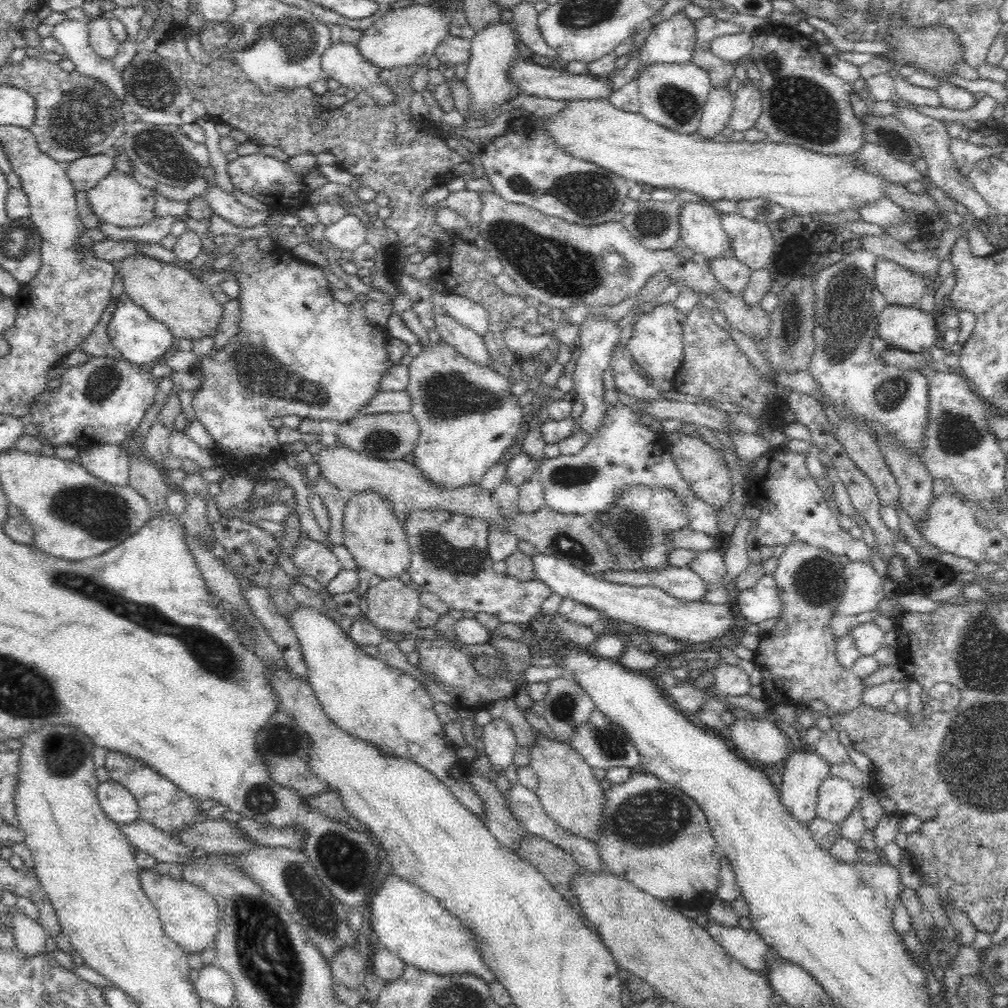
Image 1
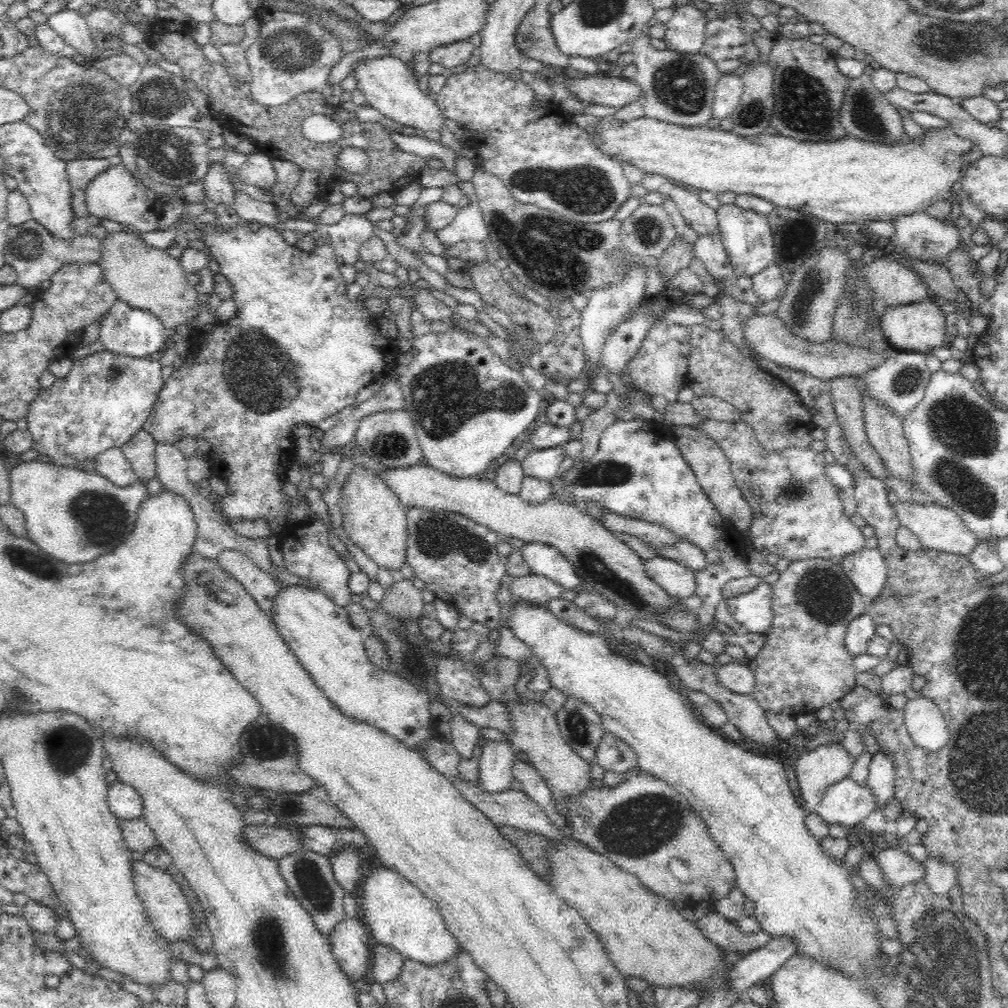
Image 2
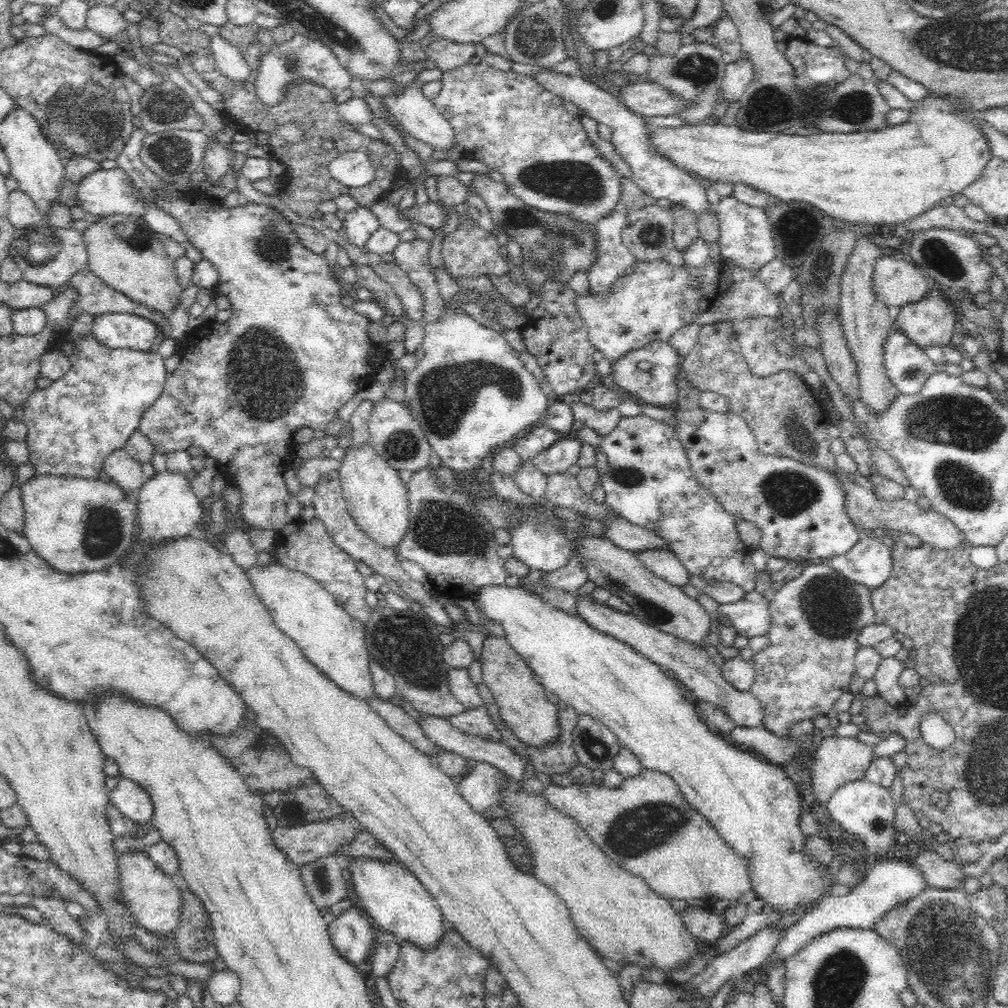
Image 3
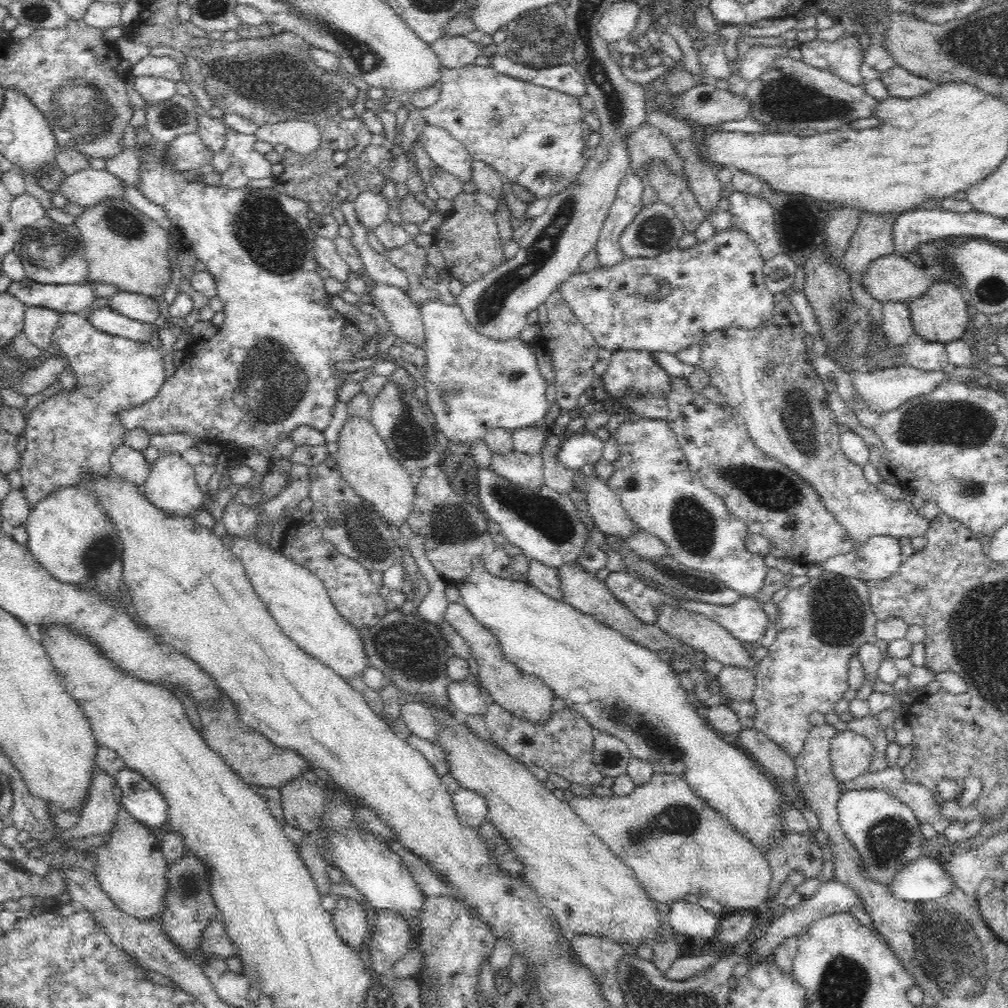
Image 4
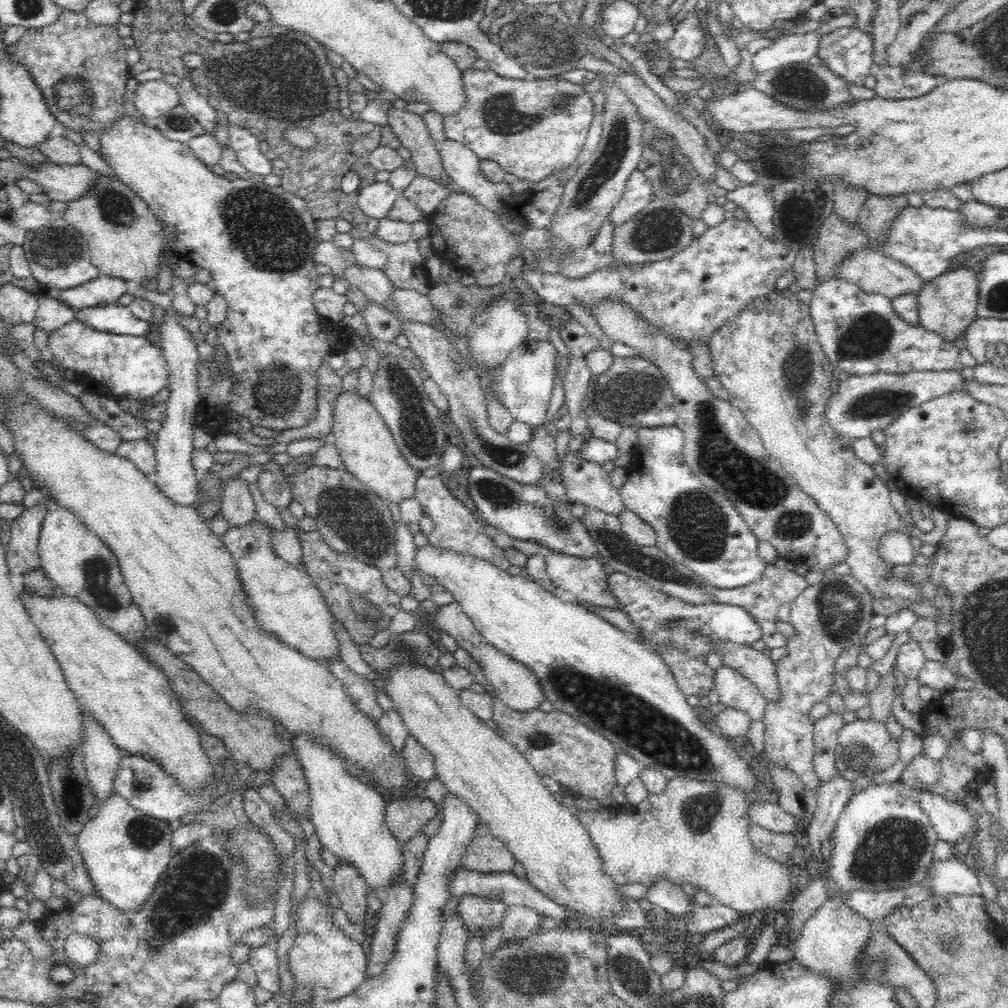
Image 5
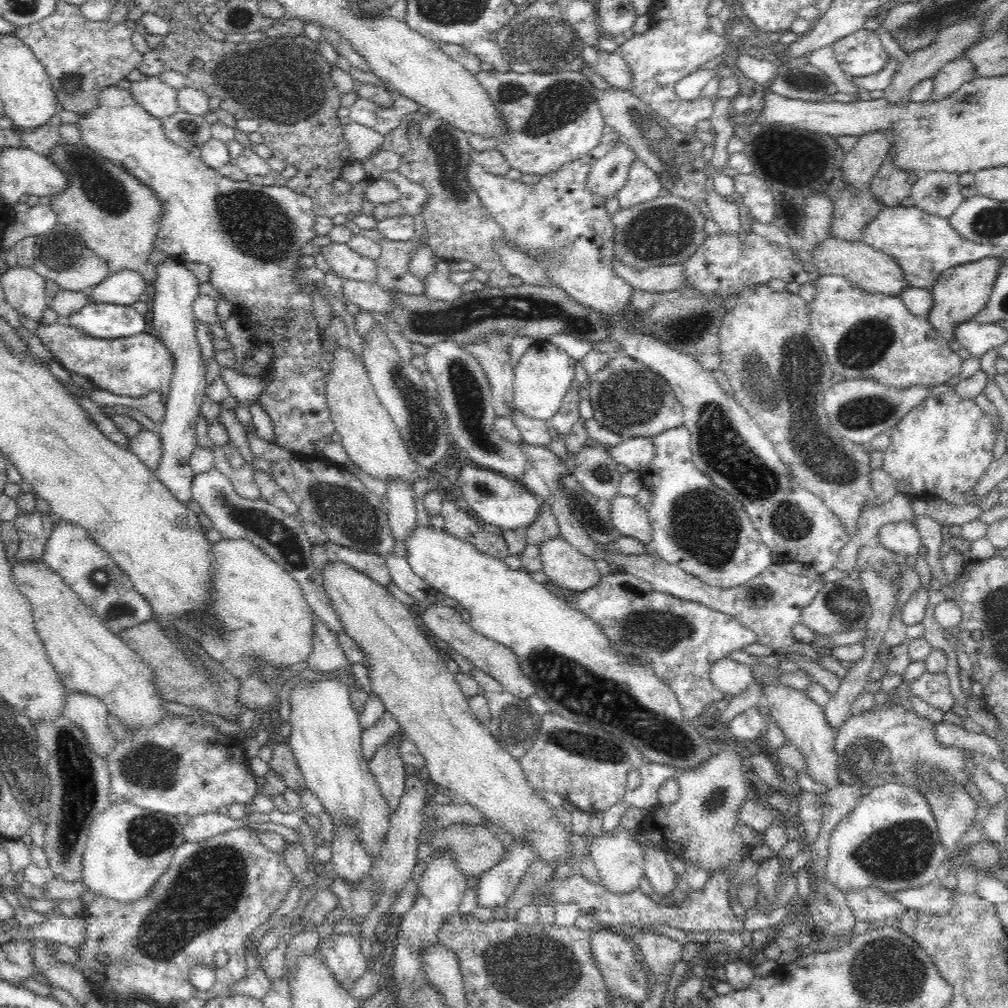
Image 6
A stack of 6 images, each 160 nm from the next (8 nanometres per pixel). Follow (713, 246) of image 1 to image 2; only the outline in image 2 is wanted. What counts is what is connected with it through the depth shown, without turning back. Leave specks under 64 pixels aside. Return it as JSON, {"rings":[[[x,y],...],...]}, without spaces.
{"rings":[[[652,173],[644,174],[640,182],[647,192],[660,192],[665,199],[673,200],[694,232],[719,235],[716,211],[700,199],[696,189],[680,187],[671,178]]]}

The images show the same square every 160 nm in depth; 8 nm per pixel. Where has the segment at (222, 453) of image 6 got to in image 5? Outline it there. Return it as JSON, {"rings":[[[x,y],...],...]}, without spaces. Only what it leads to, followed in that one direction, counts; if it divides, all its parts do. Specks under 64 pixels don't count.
{"rings":[[[239,474],[228,478],[224,483],[221,511],[231,527],[246,524],[255,514],[256,503],[252,499],[249,485],[250,482],[241,479]]]}

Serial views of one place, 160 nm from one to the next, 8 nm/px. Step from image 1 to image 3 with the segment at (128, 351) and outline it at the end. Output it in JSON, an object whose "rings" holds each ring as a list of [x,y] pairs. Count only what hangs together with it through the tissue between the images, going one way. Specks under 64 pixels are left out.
{"rings":[[[104,313],[93,321],[93,335],[108,348],[151,351],[158,336],[156,324],[136,313]]]}

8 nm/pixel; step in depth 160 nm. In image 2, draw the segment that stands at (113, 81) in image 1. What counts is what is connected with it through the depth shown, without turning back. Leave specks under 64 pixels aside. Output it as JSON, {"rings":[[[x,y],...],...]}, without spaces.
{"rings":[[[66,7],[50,15],[47,23],[82,56],[90,56],[97,52],[87,20],[79,10]]]}

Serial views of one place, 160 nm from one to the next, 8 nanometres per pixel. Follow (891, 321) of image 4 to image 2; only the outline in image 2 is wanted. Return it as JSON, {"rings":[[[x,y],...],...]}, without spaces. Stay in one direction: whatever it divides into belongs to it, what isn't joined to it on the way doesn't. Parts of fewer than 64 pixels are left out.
{"rings":[[[892,346],[886,348],[887,358],[876,369],[866,373],[864,387],[869,394],[887,404],[898,416],[904,417],[924,398],[925,390],[931,378],[926,358],[928,353],[902,350]]]}

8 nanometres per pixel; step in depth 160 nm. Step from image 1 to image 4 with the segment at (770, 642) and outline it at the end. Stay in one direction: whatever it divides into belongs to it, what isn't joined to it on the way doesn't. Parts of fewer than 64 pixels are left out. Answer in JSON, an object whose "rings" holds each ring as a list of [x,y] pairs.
{"rings":[[[826,572],[820,578],[810,579],[802,588],[792,589],[778,605],[779,617],[776,624],[771,626],[776,630],[776,640],[770,646],[769,653],[759,660],[755,668],[754,729],[782,748],[794,762],[803,751],[808,733],[813,727],[809,717],[814,712],[826,715],[845,697],[846,689],[849,687],[846,681],[850,657],[860,646],[867,643],[876,645],[880,642],[876,637],[876,626],[879,621],[871,610],[867,584],[866,581]]]}

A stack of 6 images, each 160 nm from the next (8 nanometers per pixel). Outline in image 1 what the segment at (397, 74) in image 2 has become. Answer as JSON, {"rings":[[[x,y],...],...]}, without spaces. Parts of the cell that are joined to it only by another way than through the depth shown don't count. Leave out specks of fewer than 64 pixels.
{"rings":[[[334,43],[322,58],[326,78],[340,82],[349,91],[368,96],[381,108],[394,108],[398,104],[398,95],[392,85],[382,81],[384,68],[368,62],[356,47]]]}

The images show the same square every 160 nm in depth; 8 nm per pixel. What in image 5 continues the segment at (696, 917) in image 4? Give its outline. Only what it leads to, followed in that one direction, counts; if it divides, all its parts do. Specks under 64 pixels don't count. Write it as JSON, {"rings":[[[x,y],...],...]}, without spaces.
{"rings":[[[658,876],[650,886],[648,886],[647,895],[648,900],[654,906],[664,908],[666,912],[670,912],[672,916],[678,918],[689,918],[690,915],[690,897],[680,887],[679,884]]]}

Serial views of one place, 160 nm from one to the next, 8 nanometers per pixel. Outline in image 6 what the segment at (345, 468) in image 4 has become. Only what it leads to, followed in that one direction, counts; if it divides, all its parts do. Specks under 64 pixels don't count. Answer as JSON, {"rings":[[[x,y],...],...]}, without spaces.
{"rings":[[[344,341],[338,342],[338,347],[331,356],[333,358],[327,371],[325,399],[329,417],[334,423],[335,432],[342,438],[341,444],[349,460],[370,476],[376,476],[383,481],[401,478],[408,482],[417,482],[423,476],[423,472],[408,452],[406,443],[387,408],[378,398],[363,357],[354,353],[348,342]]]}

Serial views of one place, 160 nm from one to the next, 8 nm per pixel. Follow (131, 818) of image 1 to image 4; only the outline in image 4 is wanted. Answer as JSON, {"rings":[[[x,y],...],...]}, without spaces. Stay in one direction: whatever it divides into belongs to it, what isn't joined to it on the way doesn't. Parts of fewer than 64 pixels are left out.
{"rings":[[[124,766],[113,777],[121,790],[124,808],[136,820],[153,829],[162,827],[167,822],[169,817],[167,800],[143,774]]]}

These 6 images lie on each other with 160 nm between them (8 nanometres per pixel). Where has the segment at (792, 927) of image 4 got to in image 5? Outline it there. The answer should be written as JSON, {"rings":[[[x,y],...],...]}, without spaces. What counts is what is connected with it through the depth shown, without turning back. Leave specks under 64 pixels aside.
{"rings":[[[905,889],[890,891],[859,890],[850,893],[845,900],[850,911],[867,920],[883,919],[903,904],[907,897]]]}

